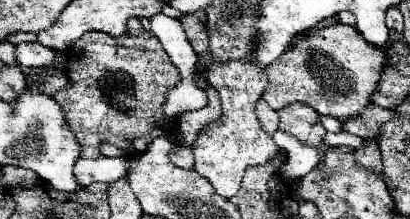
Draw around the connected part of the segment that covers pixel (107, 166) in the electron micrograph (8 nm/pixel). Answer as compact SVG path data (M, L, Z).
M80 158L74 166L74 176L80 182L80 186L88 186L90 182L112 184L126 172L128 172L126 158L96 158L96 160Z

